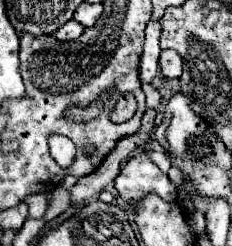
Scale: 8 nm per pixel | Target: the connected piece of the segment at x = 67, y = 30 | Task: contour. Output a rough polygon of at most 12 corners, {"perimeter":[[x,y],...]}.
{"perimeter":[[71,19],[55,33],[59,41],[77,39],[85,27]]}

